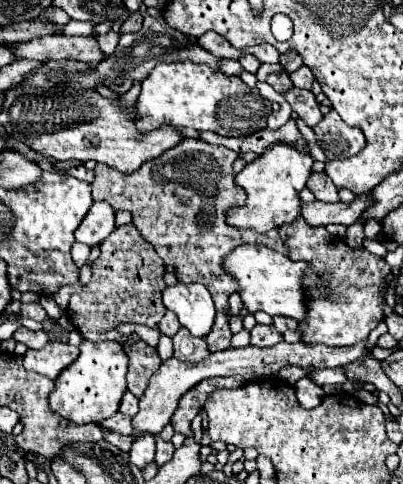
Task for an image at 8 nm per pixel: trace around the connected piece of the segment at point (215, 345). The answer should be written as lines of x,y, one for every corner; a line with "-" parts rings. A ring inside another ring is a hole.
218,311
216,313
216,323
212,327
212,331
206,335
206,341
210,341
210,349
214,351
222,351
222,349
228,349
230,347
230,337
232,337
232,331
230,331
230,313
228,311

